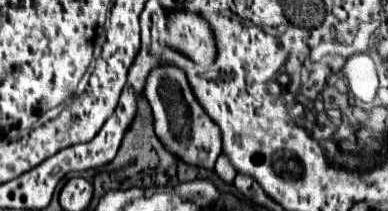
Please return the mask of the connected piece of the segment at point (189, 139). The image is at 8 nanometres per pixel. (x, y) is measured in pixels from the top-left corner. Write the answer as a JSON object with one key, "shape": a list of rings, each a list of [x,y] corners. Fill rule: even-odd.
{"shape":[[[160,66],[154,68],[148,76],[144,94],[152,106],[154,114],[154,130],[164,148],[180,158],[186,164],[202,166],[206,170],[214,170],[216,164],[216,146],[220,146],[220,130],[196,102],[186,74],[176,66]]]}

